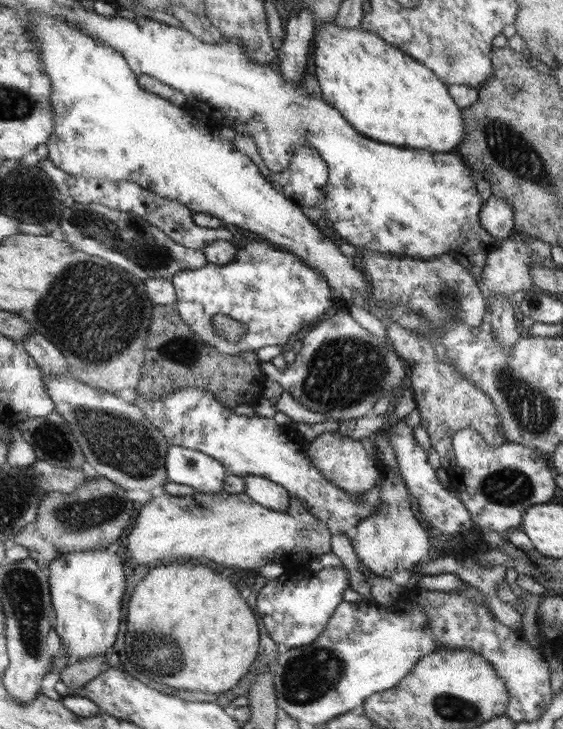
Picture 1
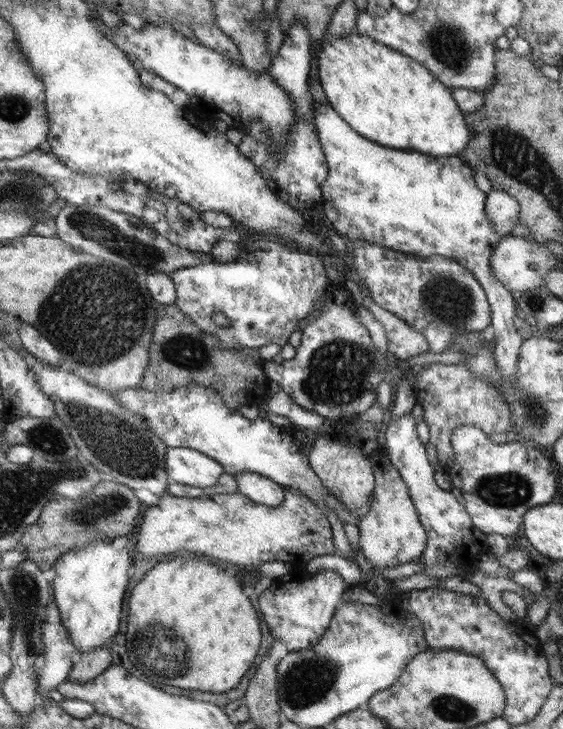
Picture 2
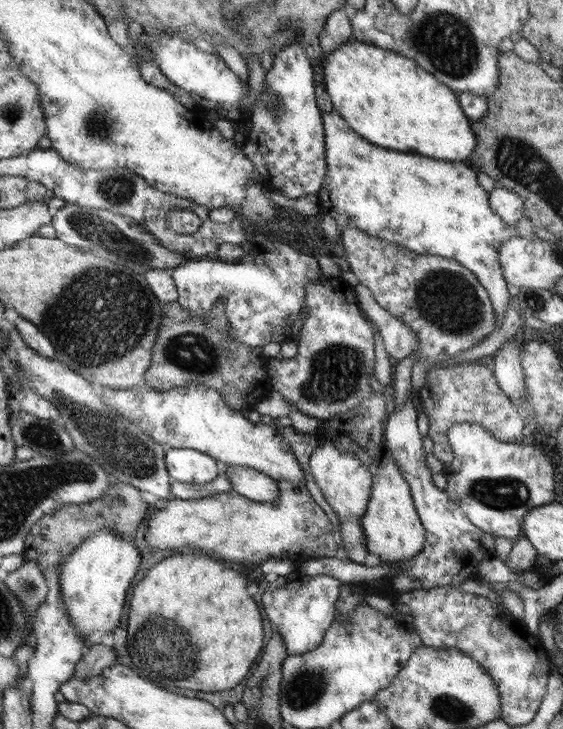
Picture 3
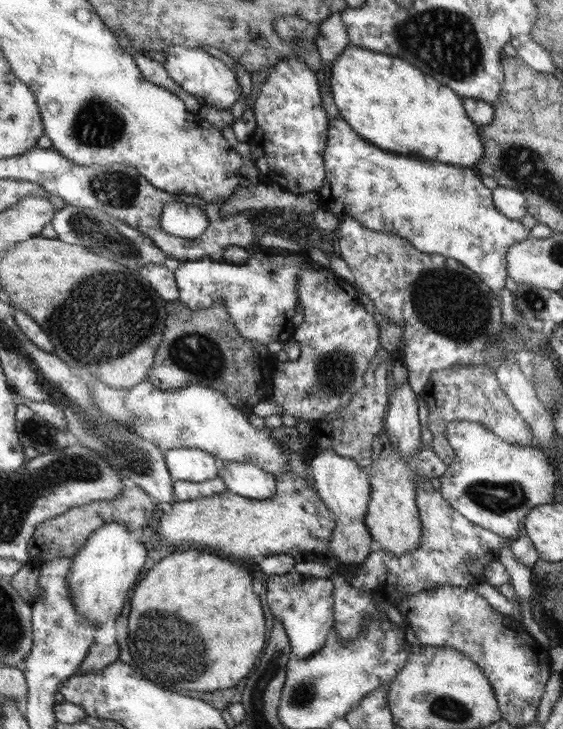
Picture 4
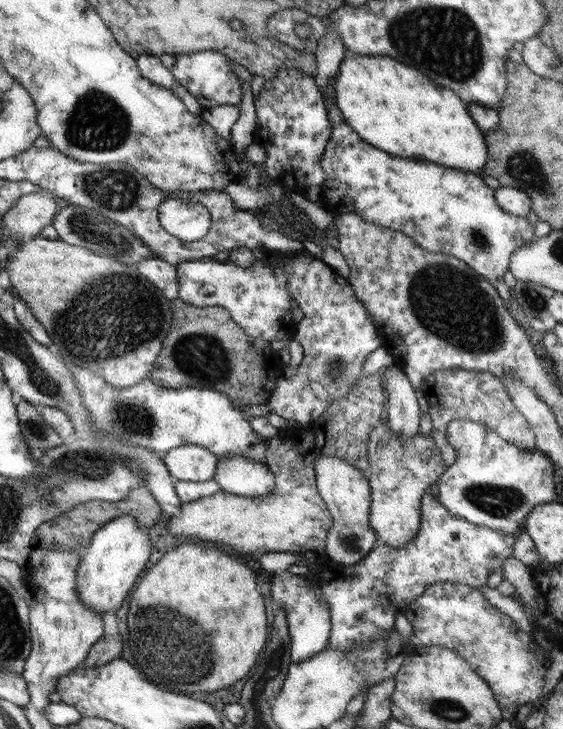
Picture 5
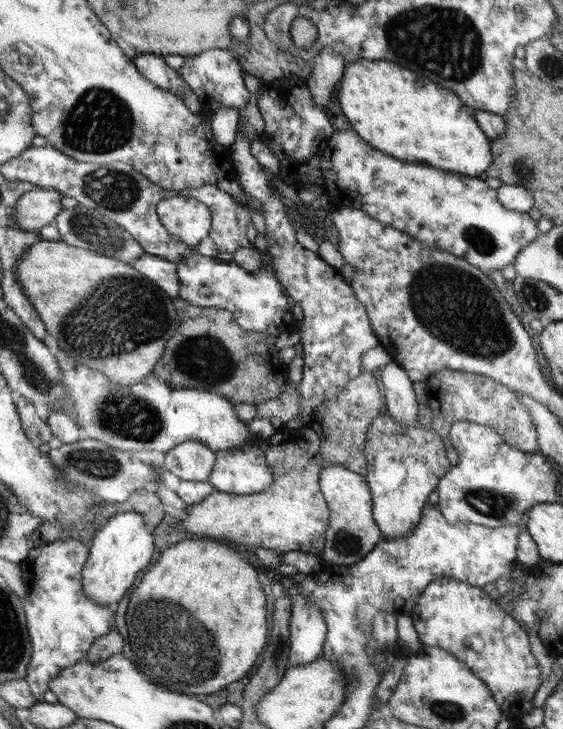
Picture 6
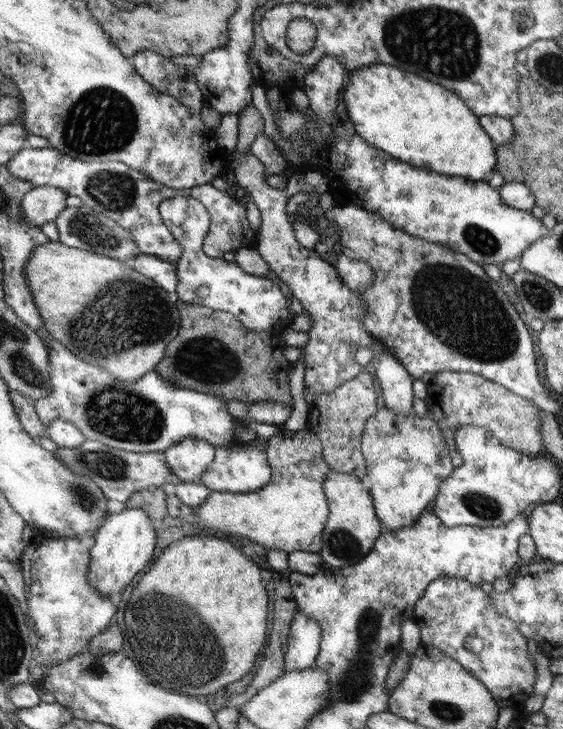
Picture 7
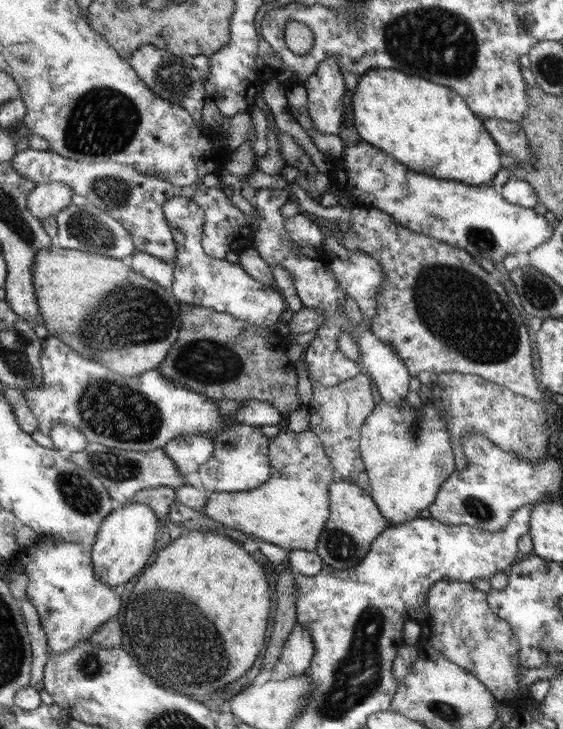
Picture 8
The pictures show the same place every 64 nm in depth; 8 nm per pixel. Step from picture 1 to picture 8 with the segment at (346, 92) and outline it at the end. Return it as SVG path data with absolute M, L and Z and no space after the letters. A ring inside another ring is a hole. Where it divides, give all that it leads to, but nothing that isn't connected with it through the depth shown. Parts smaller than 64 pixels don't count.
M375 68L374 70L367 70L358 79L352 94L350 94L350 104L352 104L352 114L354 114L354 126L361 140L376 146L376 148L384 148L384 152L392 152L392 156L396 156L396 160L404 160L404 164L408 168L416 170L416 172L428 173L430 176L435 176L439 179L464 181L466 184L480 186L488 184L496 176L496 172L502 169L500 168L499 145L496 144L491 133L487 131L487 127L482 121L482 116L478 116L467 104L467 101L451 88L444 88L444 86L440 86L440 84L436 84L436 82L431 80L420 78L418 75L409 75L400 69Z

